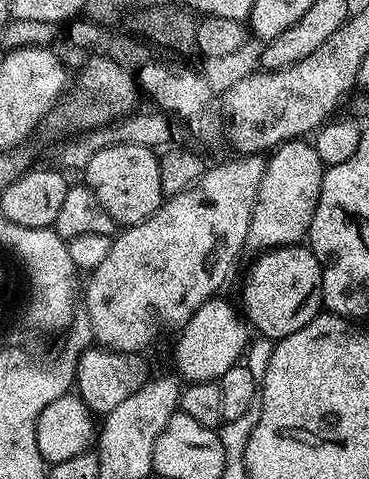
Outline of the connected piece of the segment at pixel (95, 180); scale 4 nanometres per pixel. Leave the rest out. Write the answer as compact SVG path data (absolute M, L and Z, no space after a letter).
M136 144L112 145L110 148L100 149L88 161L84 170L84 183L94 194L104 213L114 219L115 224L123 228L133 227L135 223L142 223L152 217L152 213L156 213L164 202L158 160L159 156L153 147Z

